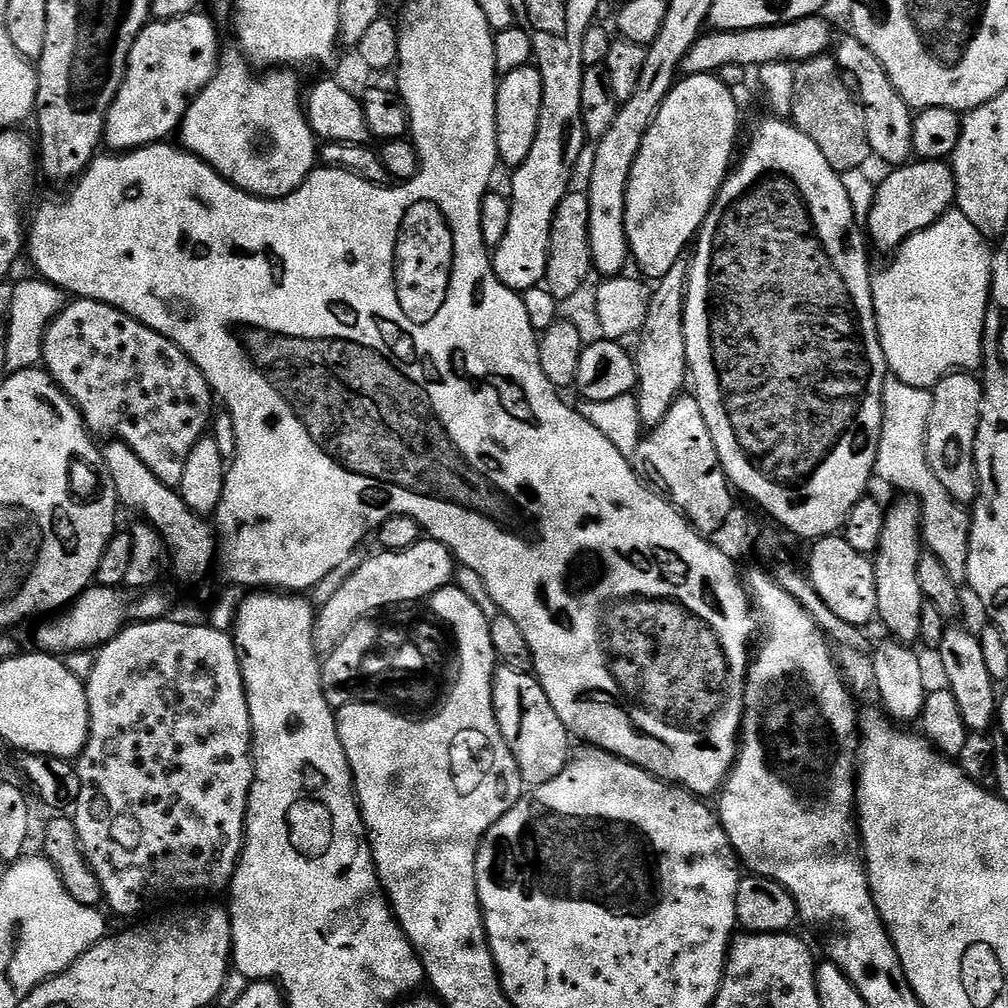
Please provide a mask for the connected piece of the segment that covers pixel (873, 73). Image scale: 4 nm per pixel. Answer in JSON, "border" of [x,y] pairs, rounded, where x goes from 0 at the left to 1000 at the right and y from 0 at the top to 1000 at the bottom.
{"border":[[[848,38],[840,39],[828,45],[827,59],[844,76],[847,83],[849,78],[848,86],[851,88],[851,95],[857,106],[859,133],[863,137],[866,156],[870,160],[873,158],[885,163],[881,165],[896,165],[907,155],[905,149],[906,108],[902,107],[901,102],[894,97],[889,86],[883,81],[875,62],[871,62],[871,58],[867,58],[867,54],[863,54],[863,50],[855,46],[855,42],[851,42]]]}

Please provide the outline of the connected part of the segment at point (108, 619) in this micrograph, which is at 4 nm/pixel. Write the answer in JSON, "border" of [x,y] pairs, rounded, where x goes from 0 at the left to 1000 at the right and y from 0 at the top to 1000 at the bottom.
{"border":[[[88,582],[86,587],[72,595],[59,609],[48,613],[37,625],[35,642],[49,649],[70,649],[95,645],[108,639],[129,615],[127,595],[121,588],[122,586],[113,583]]]}

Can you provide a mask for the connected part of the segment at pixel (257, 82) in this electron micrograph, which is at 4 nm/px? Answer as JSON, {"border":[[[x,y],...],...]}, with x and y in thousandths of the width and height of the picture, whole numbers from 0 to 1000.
{"border":[[[237,50],[231,52],[223,51],[218,57],[218,62],[214,69],[214,76],[206,82],[190,100],[187,106],[187,111],[183,115],[183,121],[177,128],[178,142],[186,150],[191,151],[197,159],[202,159],[216,173],[220,173],[232,185],[236,185],[241,190],[246,190],[249,194],[261,194],[264,198],[279,198],[282,194],[287,194],[289,190],[294,190],[304,181],[304,177],[312,170],[315,163],[315,138],[310,131],[303,114],[303,104],[300,102],[300,91],[298,95],[298,79],[290,69],[266,69],[259,73],[252,69],[251,64],[247,63],[242,53]]]}

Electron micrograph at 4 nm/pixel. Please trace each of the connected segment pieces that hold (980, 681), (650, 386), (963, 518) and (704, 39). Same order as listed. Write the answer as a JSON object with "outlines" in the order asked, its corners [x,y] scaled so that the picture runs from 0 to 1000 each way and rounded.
{"outlines":[[[[944,621],[938,624],[936,635],[931,644],[935,663],[939,673],[938,679],[949,693],[954,714],[958,716],[961,725],[978,726],[987,717],[990,708],[990,690],[986,688],[987,676],[978,662],[971,632],[958,625]]],[[[677,256],[665,266],[665,272],[661,272],[650,283],[640,323],[633,330],[635,342],[629,345],[629,392],[633,399],[633,415],[643,427],[653,424],[659,418],[671,396],[680,388],[681,378],[685,373],[679,330],[679,297],[683,294],[684,265],[684,259]]],[[[882,372],[877,379],[875,391],[875,427],[871,438],[871,450],[869,451],[868,471],[873,472],[885,484],[890,484],[893,490],[904,494],[913,501],[913,522],[915,536],[920,547],[925,548],[938,562],[938,566],[946,577],[955,580],[960,573],[960,543],[962,542],[962,526],[964,525],[964,513],[961,505],[951,500],[942,490],[938,490],[938,482],[927,474],[927,466],[921,460],[921,420],[925,410],[925,389],[920,385],[911,383],[899,383],[890,373]]],[[[811,14],[789,20],[786,24],[769,24],[763,28],[745,28],[731,32],[703,31],[688,42],[677,64],[678,74],[705,75],[713,72],[716,65],[725,63],[743,69],[753,68],[755,64],[762,63],[785,62],[793,65],[799,60],[818,55],[826,47],[825,28],[817,18],[816,15]]]]}

